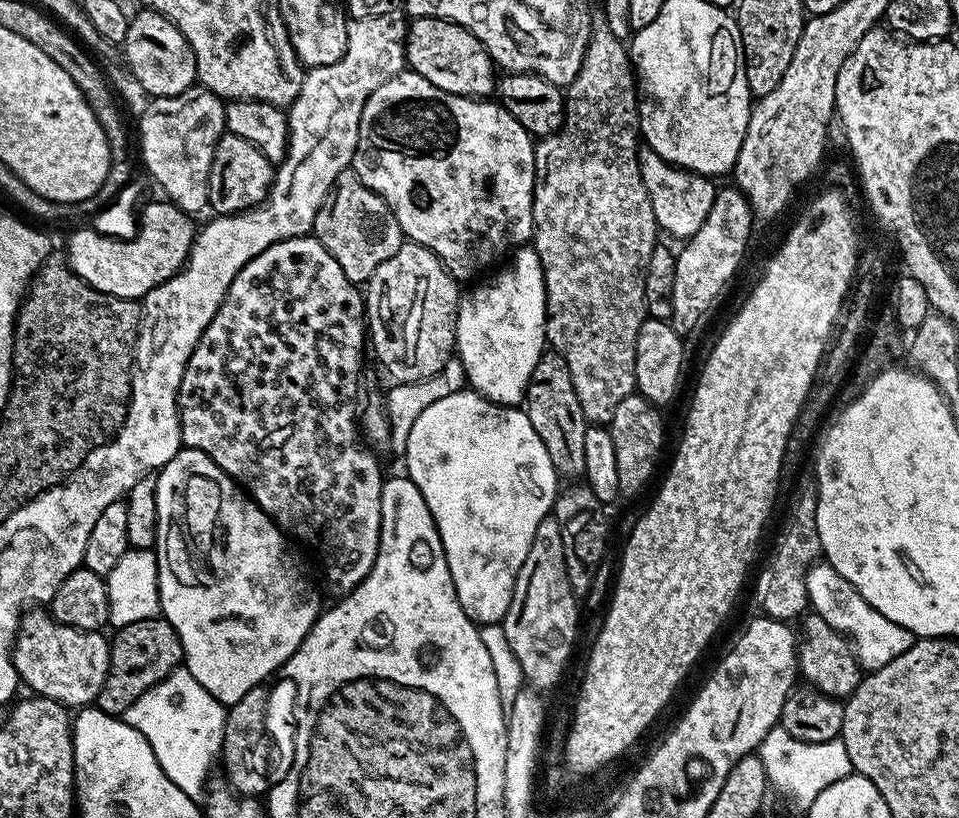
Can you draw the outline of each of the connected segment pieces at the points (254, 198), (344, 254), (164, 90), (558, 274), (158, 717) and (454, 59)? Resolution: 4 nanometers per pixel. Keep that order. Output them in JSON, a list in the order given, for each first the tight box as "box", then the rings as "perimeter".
[{"box":[207,134,274,216],"perimeter":[[[225,134],[217,143],[210,166],[207,207],[216,216],[234,216],[237,212],[258,208],[268,198],[273,175],[274,165],[253,144],[246,142],[246,138]]]},{"box":[312,166,406,286],"perimeter":[[[350,166],[338,174],[332,191],[318,210],[312,232],[316,241],[332,255],[334,262],[342,266],[342,274],[346,274],[346,278],[357,286],[371,280],[374,270],[378,270],[378,266],[382,266],[386,258],[394,258],[394,254],[398,254],[400,247],[406,243],[404,231],[398,226],[398,218],[394,218],[394,214],[386,206],[384,199],[367,188]]]},{"box":[122,10,197,97],"perimeter":[[[140,10],[137,16],[133,15],[128,22],[122,51],[133,78],[140,83],[142,91],[149,92],[149,97],[180,95],[197,83],[196,59],[190,42],[186,42],[182,30],[162,14]]]},{"box":[532,26,658,426],"perimeter":[[[603,26],[592,29],[592,37],[588,43],[588,50],[584,55],[582,70],[578,78],[566,89],[566,103],[564,106],[564,124],[552,136],[543,137],[542,142],[535,145],[536,166],[542,170],[536,181],[534,198],[532,199],[532,240],[542,262],[542,274],[545,278],[545,306],[547,320],[545,334],[551,351],[560,352],[566,358],[566,366],[570,366],[570,378],[574,382],[574,394],[578,394],[578,402],[582,405],[582,414],[588,419],[589,425],[608,426],[614,418],[614,410],[618,410],[622,398],[636,392],[634,378],[634,358],[636,357],[636,343],[638,330],[646,319],[644,306],[644,287],[646,286],[646,266],[650,266],[650,254],[654,254],[658,243],[658,227],[655,220],[654,207],[651,205],[650,194],[646,190],[646,182],[642,182],[640,169],[640,153],[642,151],[642,137],[640,135],[640,101],[638,99],[638,77],[629,49],[625,41],[614,38],[610,30]]]},{"box":[123,670,225,801],"perimeter":[[[187,670],[171,672],[162,682],[158,682],[134,706],[130,706],[123,715],[123,719],[138,734],[150,742],[154,750],[154,758],[158,758],[158,766],[186,794],[194,801],[199,801],[205,795],[206,785],[210,779],[208,771],[212,763],[217,763],[220,747],[222,746],[222,734],[224,733],[225,705],[219,704],[190,674]]]},{"box":[406,16,498,98],"perimeter":[[[417,16],[407,25],[406,64],[424,79],[425,85],[433,84],[450,94],[488,98],[498,88],[497,69],[482,42],[478,42],[470,30],[449,20]]]}]

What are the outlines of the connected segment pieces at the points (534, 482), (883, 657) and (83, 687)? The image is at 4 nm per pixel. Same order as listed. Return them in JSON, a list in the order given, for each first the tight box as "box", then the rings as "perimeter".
[{"box":[402,390,558,626],"perimeter":[[[473,390],[458,391],[450,394],[449,397],[439,399],[438,402],[431,403],[426,410],[422,410],[422,414],[418,415],[410,429],[402,460],[408,463],[408,469],[406,469],[408,479],[414,482],[414,486],[418,486],[418,490],[422,490],[422,498],[426,498],[426,506],[430,506],[430,514],[434,518],[436,529],[442,538],[446,562],[450,566],[450,578],[454,582],[454,590],[462,610],[477,626],[501,623],[506,610],[510,610],[510,602],[514,598],[514,586],[518,574],[522,570],[522,562],[526,562],[526,554],[530,554],[530,542],[534,538],[534,530],[538,530],[538,522],[542,522],[553,511],[558,495],[556,468],[550,462],[550,454],[546,450],[542,438],[538,438],[538,430],[534,430],[534,426],[530,426],[528,413],[520,406],[508,407],[492,403]]]},{"box":[806,562,914,673],"perimeter":[[[826,562],[813,564],[806,574],[806,588],[811,611],[826,618],[834,630],[848,637],[856,652],[856,660],[865,673],[876,672],[886,666],[886,662],[894,662],[898,654],[906,654],[906,650],[910,650],[914,642],[912,632],[898,626],[898,622],[890,622],[886,614],[878,614],[878,610],[874,610],[874,606],[870,606],[870,602],[866,602],[866,598],[862,598],[862,594],[858,594],[858,590],[854,590],[854,586],[834,570],[834,566]]]},{"box":[12,610,110,710],"perimeter":[[[48,610],[25,611],[12,649],[19,683],[32,688],[28,690],[35,695],[50,698],[69,710],[95,705],[110,666],[110,640],[104,635],[103,631],[83,632],[80,628],[59,624]]]}]

